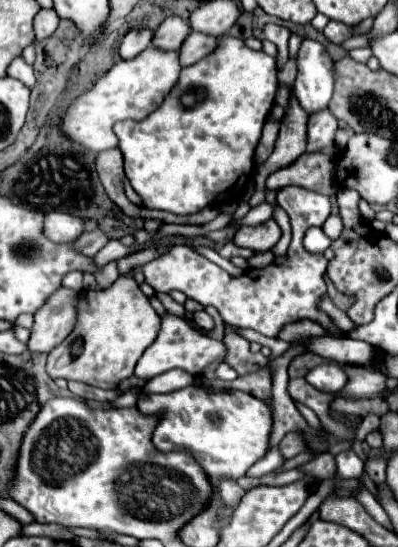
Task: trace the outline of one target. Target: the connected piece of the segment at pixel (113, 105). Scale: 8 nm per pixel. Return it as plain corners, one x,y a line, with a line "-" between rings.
149,46
131,60
117,62
103,78
99,78
99,82
89,92
79,96
71,104
61,124
63,134
93,152
115,148
117,136
113,132
113,124
121,120
147,118
153,110
161,106
165,94
169,94
169,90
175,86
175,82
179,80
179,72
179,50
169,52
155,46

